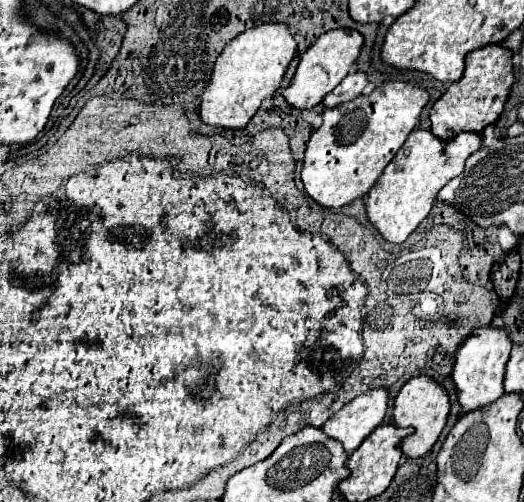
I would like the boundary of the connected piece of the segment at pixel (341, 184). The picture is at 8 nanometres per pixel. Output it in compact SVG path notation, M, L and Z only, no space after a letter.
M387 81L373 89L369 95L359 95L353 101L337 105L333 109L323 111L323 125L313 131L307 141L301 179L309 197L313 197L323 207L343 207L357 197L365 197L369 189L377 183L383 169L393 161L397 151L407 141L409 133L419 125L419 115L429 101L429 93L405 81Z

